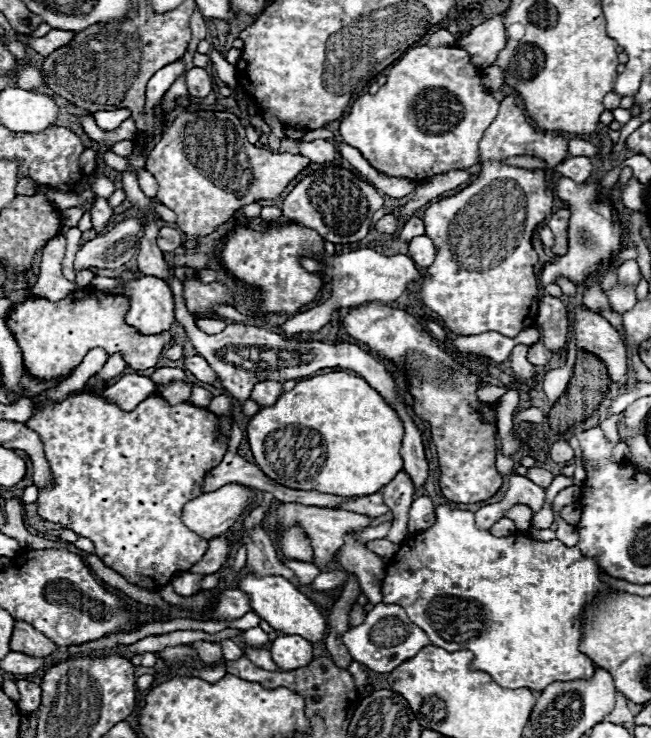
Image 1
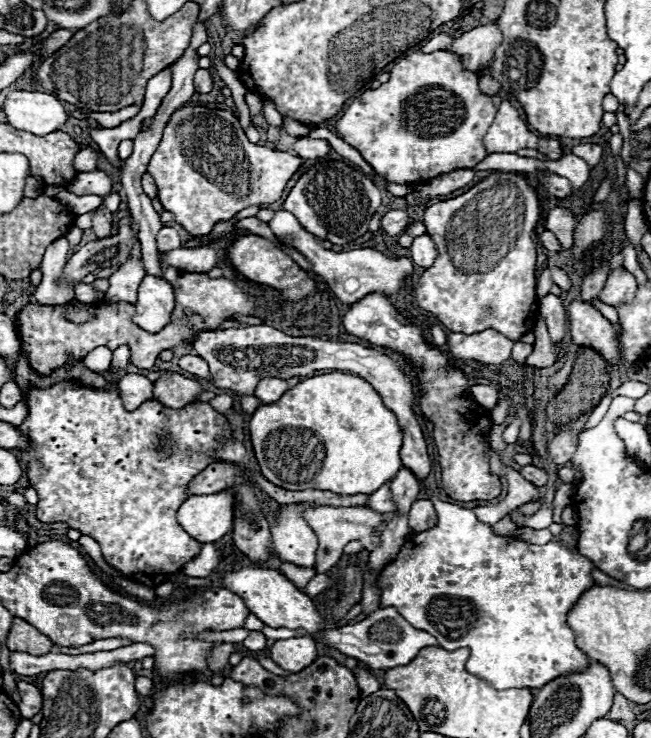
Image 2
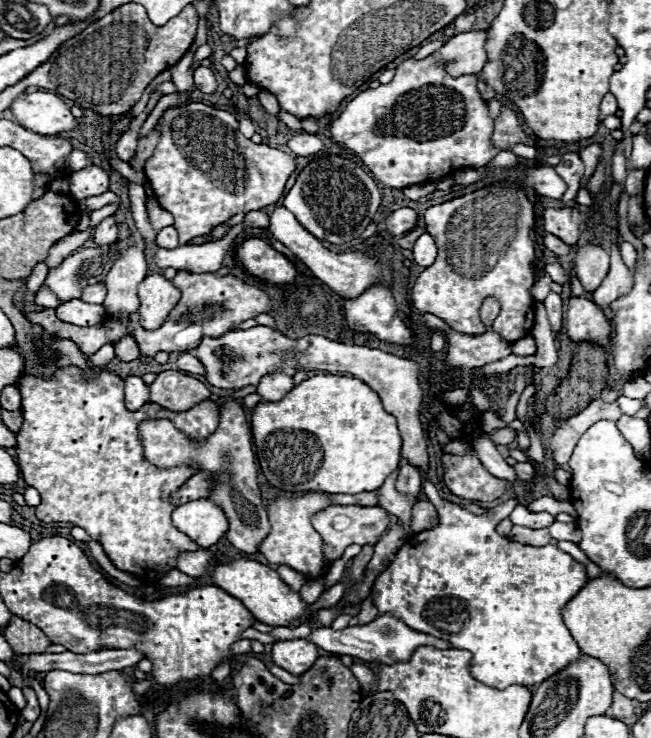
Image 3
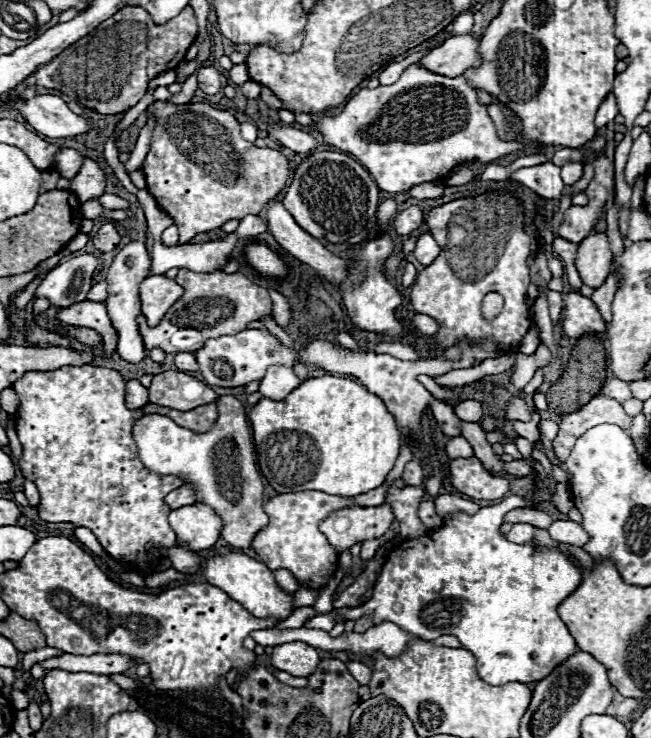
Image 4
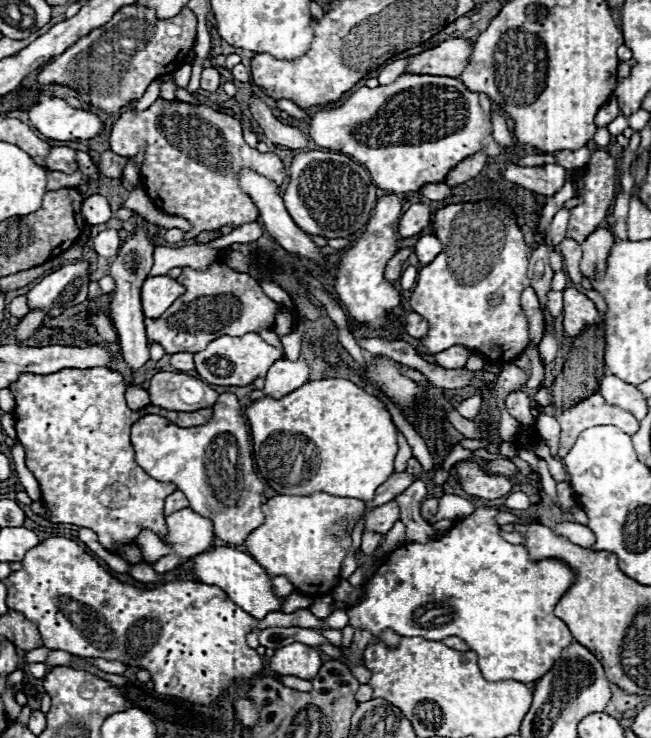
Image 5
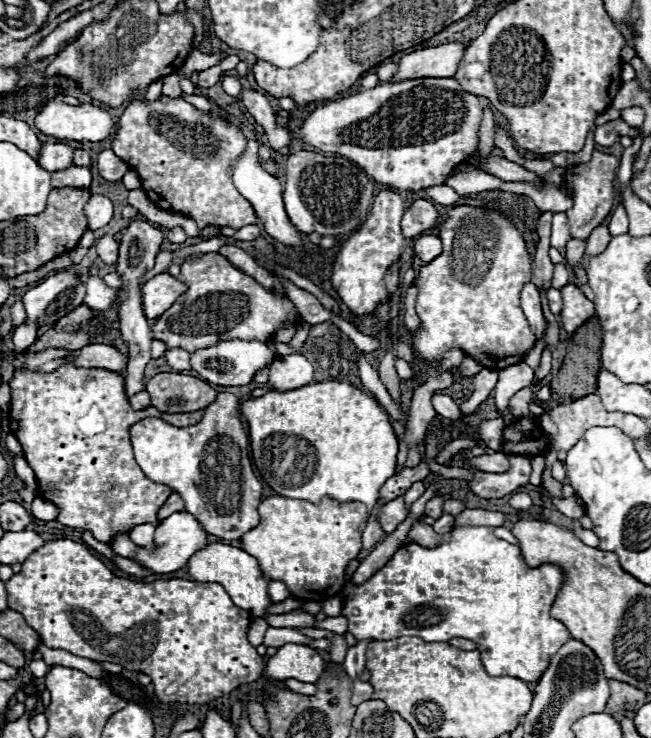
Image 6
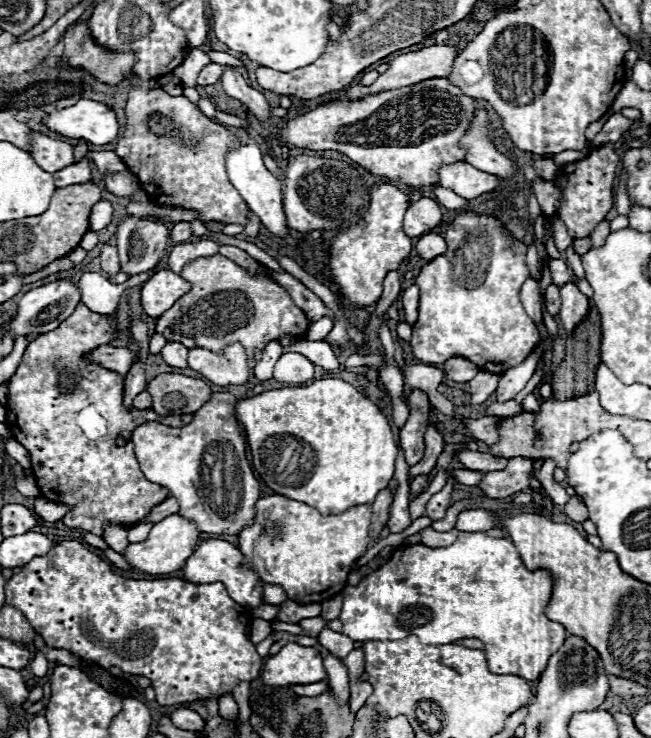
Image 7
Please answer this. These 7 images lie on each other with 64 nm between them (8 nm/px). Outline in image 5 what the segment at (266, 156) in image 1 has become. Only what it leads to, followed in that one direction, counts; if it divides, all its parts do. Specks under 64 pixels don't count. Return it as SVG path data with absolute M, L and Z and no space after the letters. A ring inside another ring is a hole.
M158 98L148 110L138 112L132 108L122 114L112 128L110 148L116 154L144 150L140 176L146 194L164 212L192 222L194 228L184 234L186 240L204 230L220 230L222 226L238 228L258 220L256 204L238 186L238 170L250 166L276 184L282 184L286 178L286 168L276 154L262 154L244 142L238 120L208 106L192 106L178 100Z

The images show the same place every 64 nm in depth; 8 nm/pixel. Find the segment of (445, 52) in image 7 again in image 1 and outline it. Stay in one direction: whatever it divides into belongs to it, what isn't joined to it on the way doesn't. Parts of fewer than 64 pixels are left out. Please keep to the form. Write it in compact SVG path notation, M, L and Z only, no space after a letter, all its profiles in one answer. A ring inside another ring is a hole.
M494 16L480 26L472 28L464 38L456 40L458 48L470 52L470 62L476 68L488 68L494 64L498 52L506 46L504 16Z

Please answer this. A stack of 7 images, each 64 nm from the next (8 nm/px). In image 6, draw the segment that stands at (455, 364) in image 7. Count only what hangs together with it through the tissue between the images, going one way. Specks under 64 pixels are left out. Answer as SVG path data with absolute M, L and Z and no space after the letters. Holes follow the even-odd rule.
M465 357L458 368L452 369L451 372L459 374L461 378L469 378L480 372L484 367L470 357Z

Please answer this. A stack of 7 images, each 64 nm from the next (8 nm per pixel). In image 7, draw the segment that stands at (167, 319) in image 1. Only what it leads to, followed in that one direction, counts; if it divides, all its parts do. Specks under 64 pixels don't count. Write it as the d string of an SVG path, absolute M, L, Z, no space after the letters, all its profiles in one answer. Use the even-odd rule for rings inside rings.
M160 270L142 286L142 308L148 316L158 318L162 312L170 310L174 302L186 292L190 292L190 282L182 280L172 270Z

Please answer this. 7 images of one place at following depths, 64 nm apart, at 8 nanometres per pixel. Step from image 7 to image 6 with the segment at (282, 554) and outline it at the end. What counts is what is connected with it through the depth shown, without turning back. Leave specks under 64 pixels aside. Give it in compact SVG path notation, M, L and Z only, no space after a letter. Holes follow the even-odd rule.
M270 496L258 504L260 524L248 530L242 536L242 550L254 556L260 564L266 580L280 580L288 586L290 594L298 600L328 600L336 596L344 584L344 572L350 560L354 560L362 550L362 532L360 526L368 520L368 508L362 502L346 502L338 504L334 500L322 500L320 504L310 504L306 500L294 500L286 496Z

